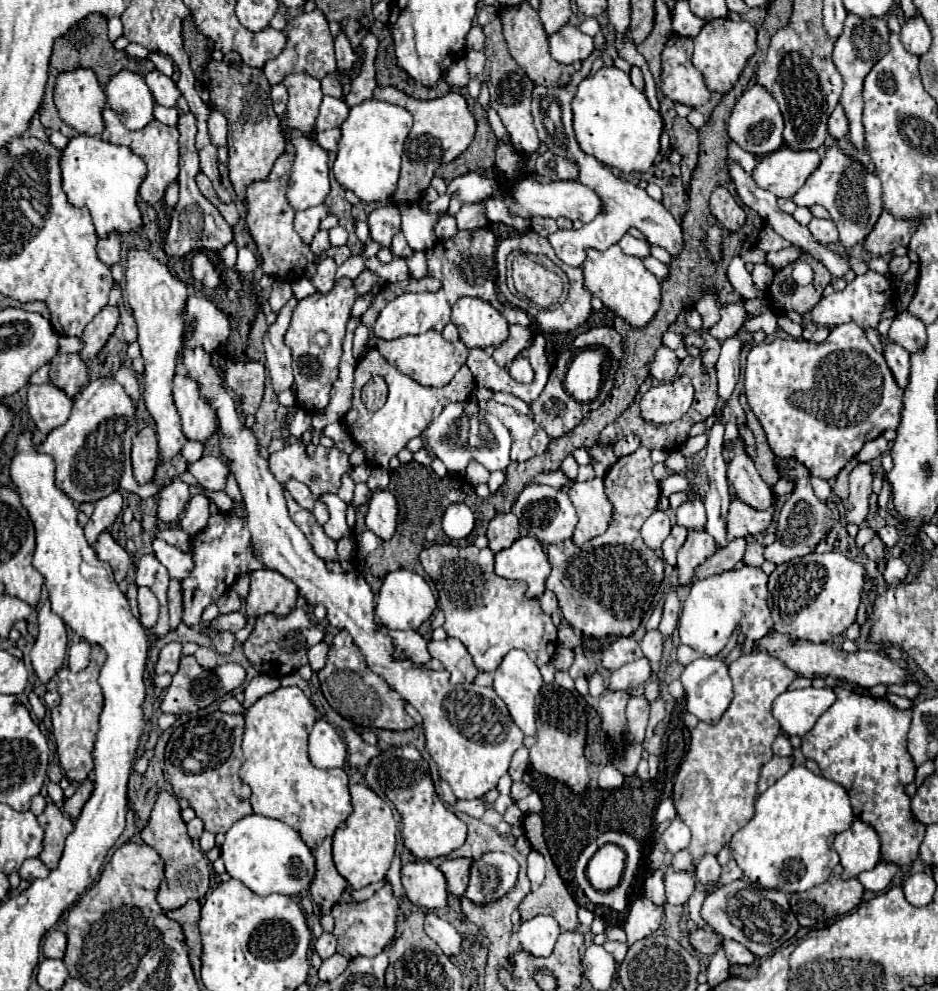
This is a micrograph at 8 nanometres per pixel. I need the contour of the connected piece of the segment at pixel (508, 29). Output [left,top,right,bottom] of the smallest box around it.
[502,2,580,86]

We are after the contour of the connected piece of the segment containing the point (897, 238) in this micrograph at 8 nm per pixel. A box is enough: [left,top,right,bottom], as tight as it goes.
[862,212,916,256]

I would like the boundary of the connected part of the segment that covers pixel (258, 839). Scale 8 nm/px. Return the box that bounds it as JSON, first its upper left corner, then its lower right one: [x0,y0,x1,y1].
[222,814,316,896]

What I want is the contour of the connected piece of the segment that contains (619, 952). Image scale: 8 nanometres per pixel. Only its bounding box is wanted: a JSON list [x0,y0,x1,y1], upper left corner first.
[604,942,628,964]

